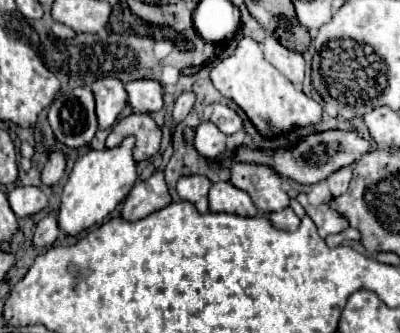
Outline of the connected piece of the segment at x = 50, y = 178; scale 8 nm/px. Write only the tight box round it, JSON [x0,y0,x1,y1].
[42,152,66,186]

